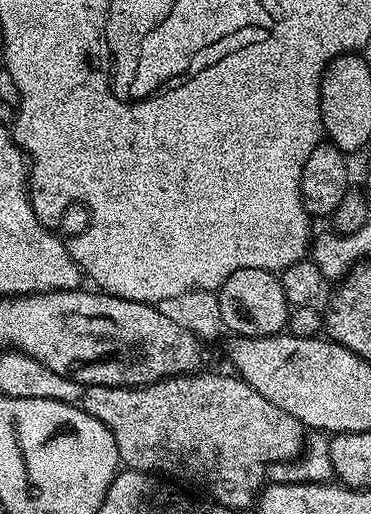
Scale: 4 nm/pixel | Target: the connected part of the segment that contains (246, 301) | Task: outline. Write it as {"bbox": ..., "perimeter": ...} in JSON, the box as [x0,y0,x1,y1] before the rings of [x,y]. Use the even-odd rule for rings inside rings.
{"bbox":[218,268,292,338],"perimeter":[[[240,268],[240,272],[232,272],[228,280],[218,287],[218,297],[222,325],[231,335],[239,338],[259,338],[260,336],[272,336],[283,333],[287,329],[292,313],[290,302],[285,298],[284,288],[279,275],[273,270],[264,268]]]}

